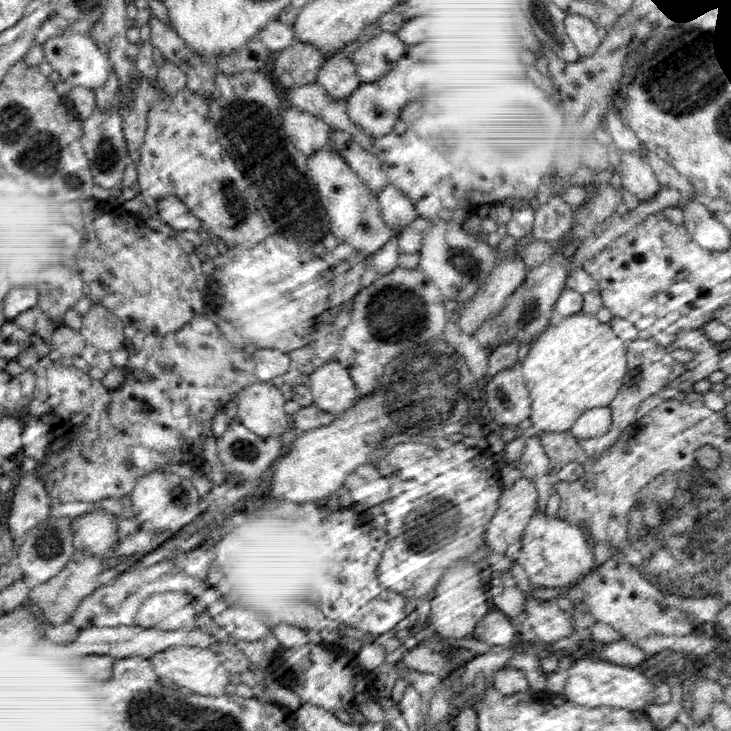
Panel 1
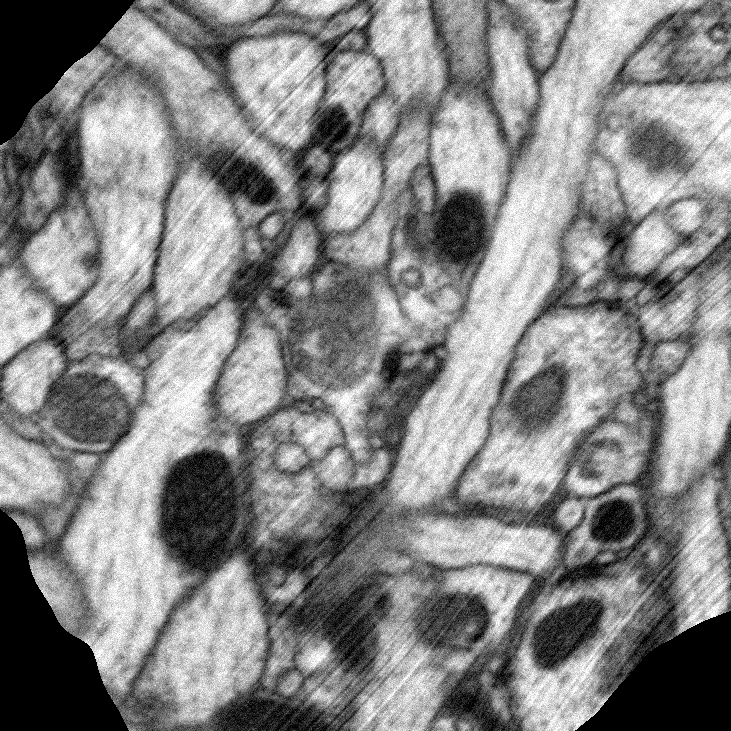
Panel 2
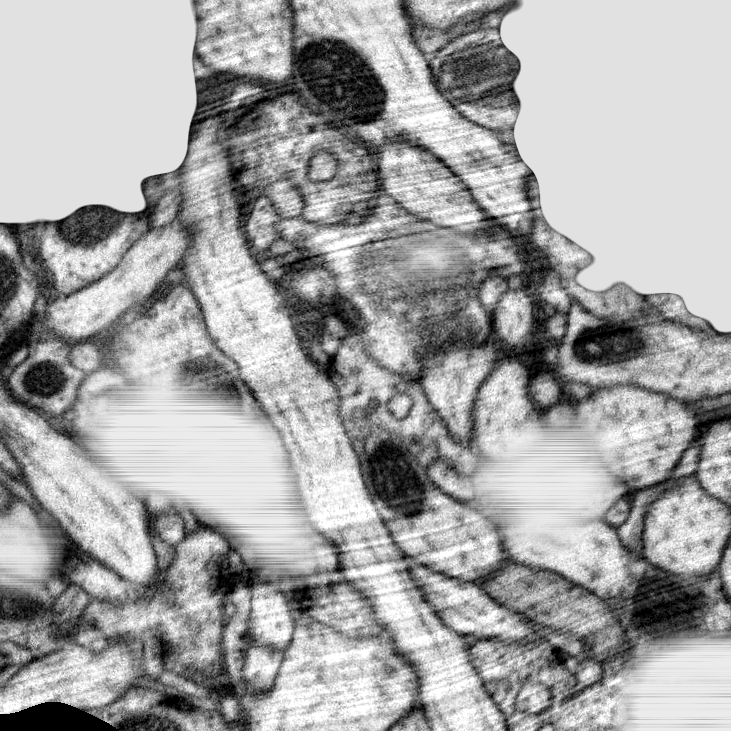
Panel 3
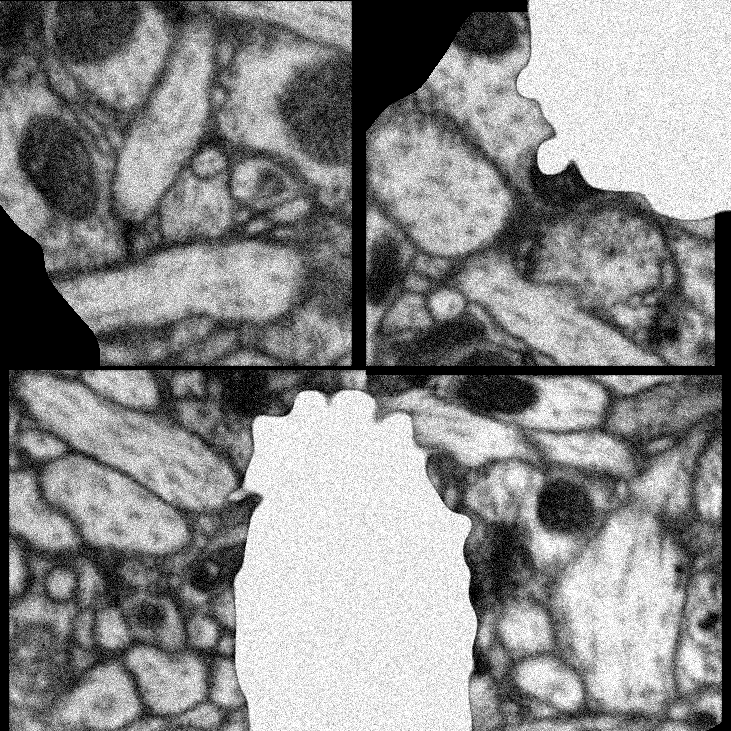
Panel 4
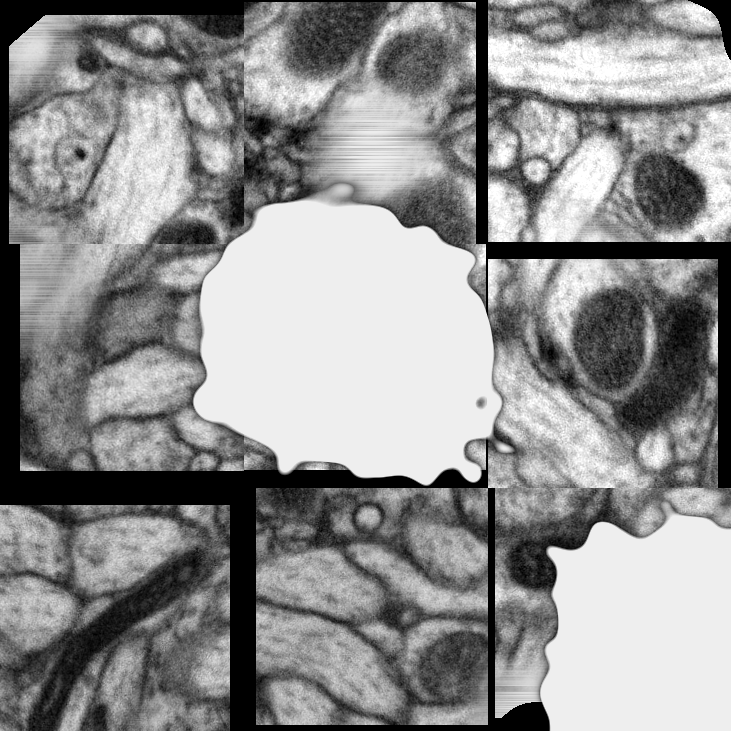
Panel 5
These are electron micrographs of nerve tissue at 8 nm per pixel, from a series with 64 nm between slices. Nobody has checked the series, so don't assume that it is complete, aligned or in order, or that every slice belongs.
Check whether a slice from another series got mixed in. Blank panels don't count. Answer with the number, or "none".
1

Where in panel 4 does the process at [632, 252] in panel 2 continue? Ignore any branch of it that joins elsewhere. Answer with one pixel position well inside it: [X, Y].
[524, 631]

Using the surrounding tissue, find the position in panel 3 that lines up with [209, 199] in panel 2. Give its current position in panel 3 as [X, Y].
[611, 305]

